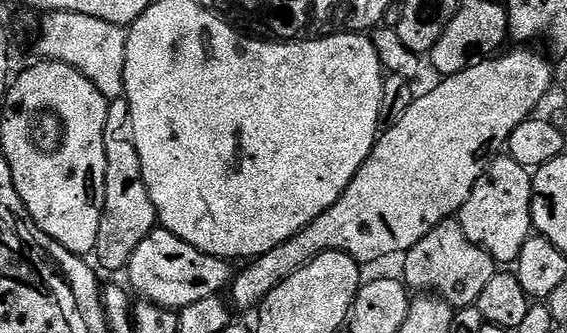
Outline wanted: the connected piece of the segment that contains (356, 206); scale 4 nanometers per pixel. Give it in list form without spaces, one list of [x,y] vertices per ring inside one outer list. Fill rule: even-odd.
[[[515,47],[512,53],[506,53],[480,59],[465,71],[442,78],[438,82],[440,85],[433,86],[428,93],[420,92],[409,111],[405,111],[393,127],[380,132],[373,151],[365,163],[361,163],[357,175],[353,175],[349,187],[345,187],[341,199],[337,199],[329,211],[317,215],[317,219],[313,219],[313,223],[305,226],[296,237],[273,247],[273,251],[248,260],[244,264],[247,266],[234,274],[229,286],[230,304],[236,310],[254,310],[262,305],[279,282],[293,275],[293,271],[305,267],[305,263],[317,259],[317,255],[329,251],[347,253],[360,263],[406,255],[414,245],[421,243],[421,239],[425,239],[425,235],[429,235],[429,231],[433,231],[433,227],[442,221],[452,220],[465,199],[469,199],[477,179],[481,179],[487,170],[488,161],[506,146],[515,128],[538,110],[535,108],[546,99],[551,89],[551,65],[535,47]]]

